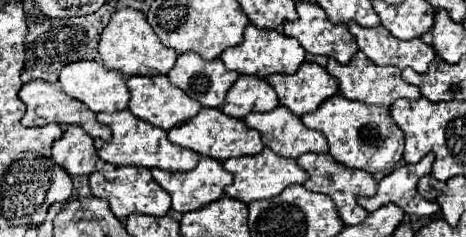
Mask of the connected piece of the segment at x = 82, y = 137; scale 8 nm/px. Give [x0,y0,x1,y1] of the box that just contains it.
[53,125,115,181]

